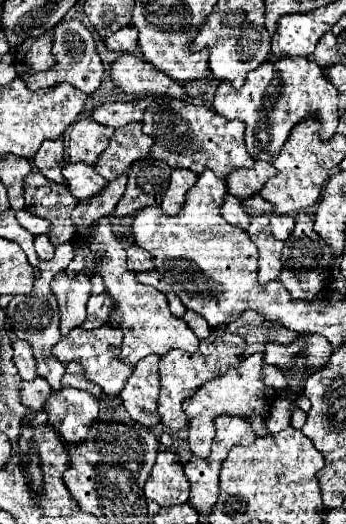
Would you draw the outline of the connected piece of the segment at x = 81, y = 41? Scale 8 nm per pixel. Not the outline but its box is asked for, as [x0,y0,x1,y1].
[21,19,105,95]

